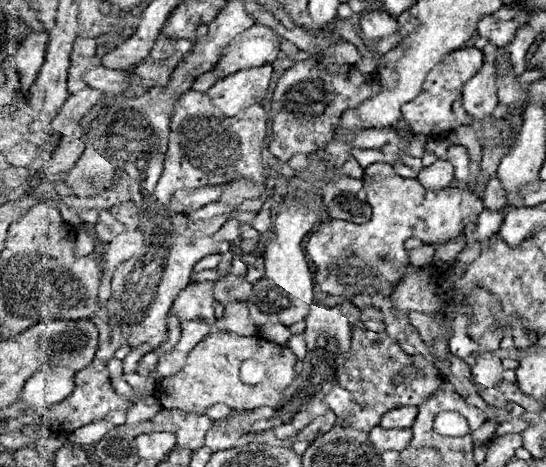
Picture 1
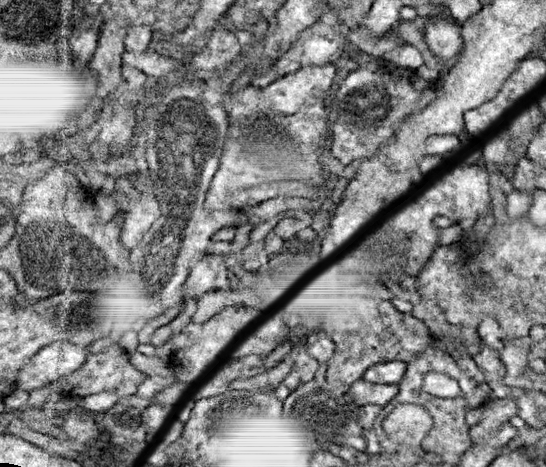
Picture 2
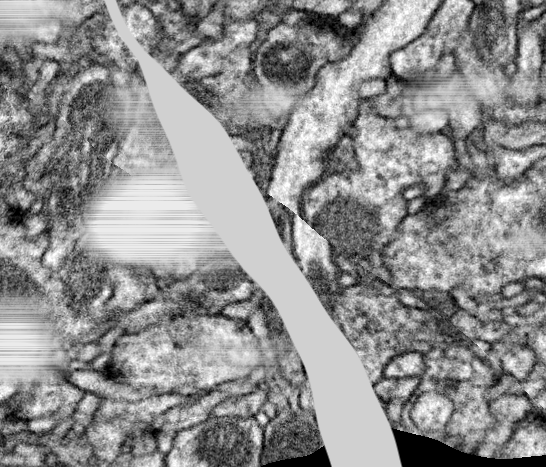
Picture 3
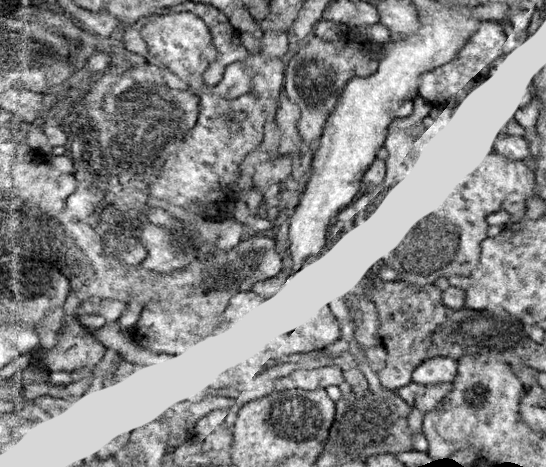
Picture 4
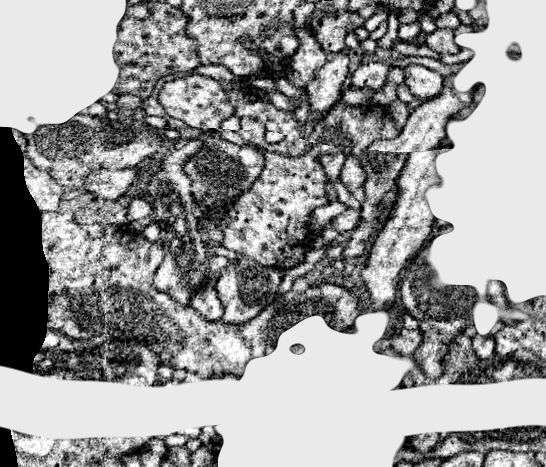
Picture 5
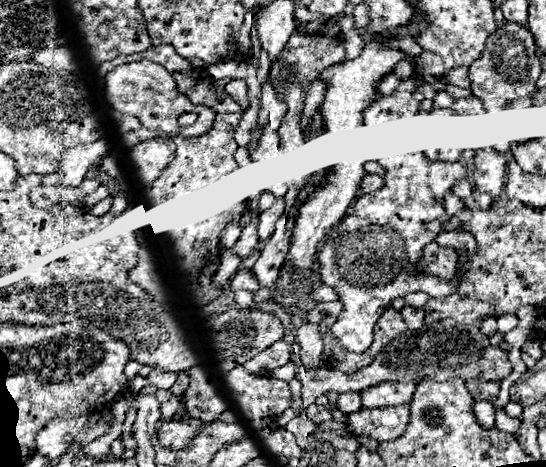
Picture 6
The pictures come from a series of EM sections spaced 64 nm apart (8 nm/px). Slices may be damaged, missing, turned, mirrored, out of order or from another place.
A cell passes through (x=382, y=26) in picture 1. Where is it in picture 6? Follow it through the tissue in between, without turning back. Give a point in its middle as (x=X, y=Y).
(x=386, y=9)

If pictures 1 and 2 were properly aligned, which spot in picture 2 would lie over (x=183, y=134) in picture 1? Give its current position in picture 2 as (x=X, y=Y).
(x=241, y=130)

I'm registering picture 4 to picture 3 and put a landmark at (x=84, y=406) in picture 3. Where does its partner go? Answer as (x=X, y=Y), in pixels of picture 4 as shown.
(x=106, y=363)

